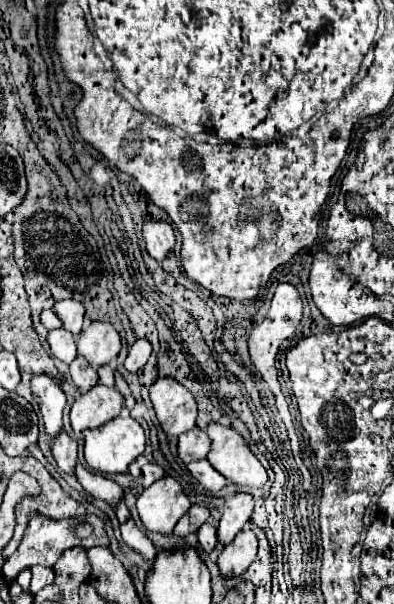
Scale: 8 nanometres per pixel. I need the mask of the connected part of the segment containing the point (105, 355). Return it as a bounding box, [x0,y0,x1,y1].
[77,322,121,366]

